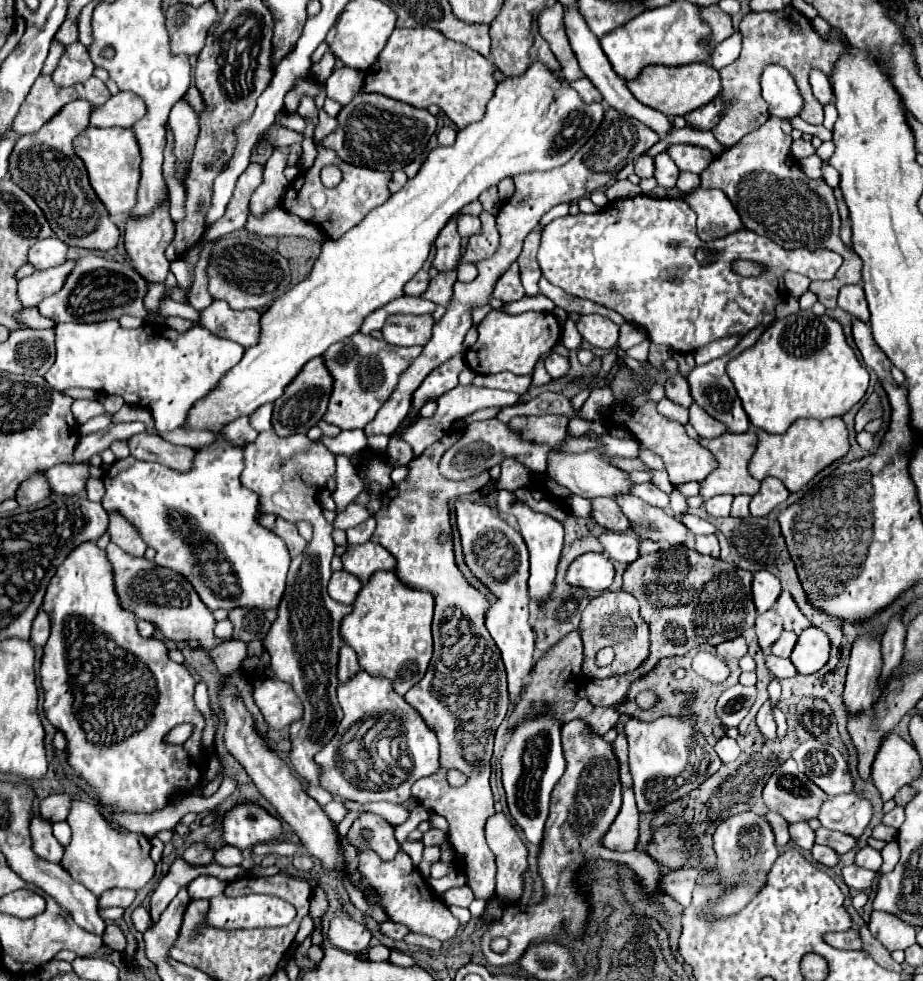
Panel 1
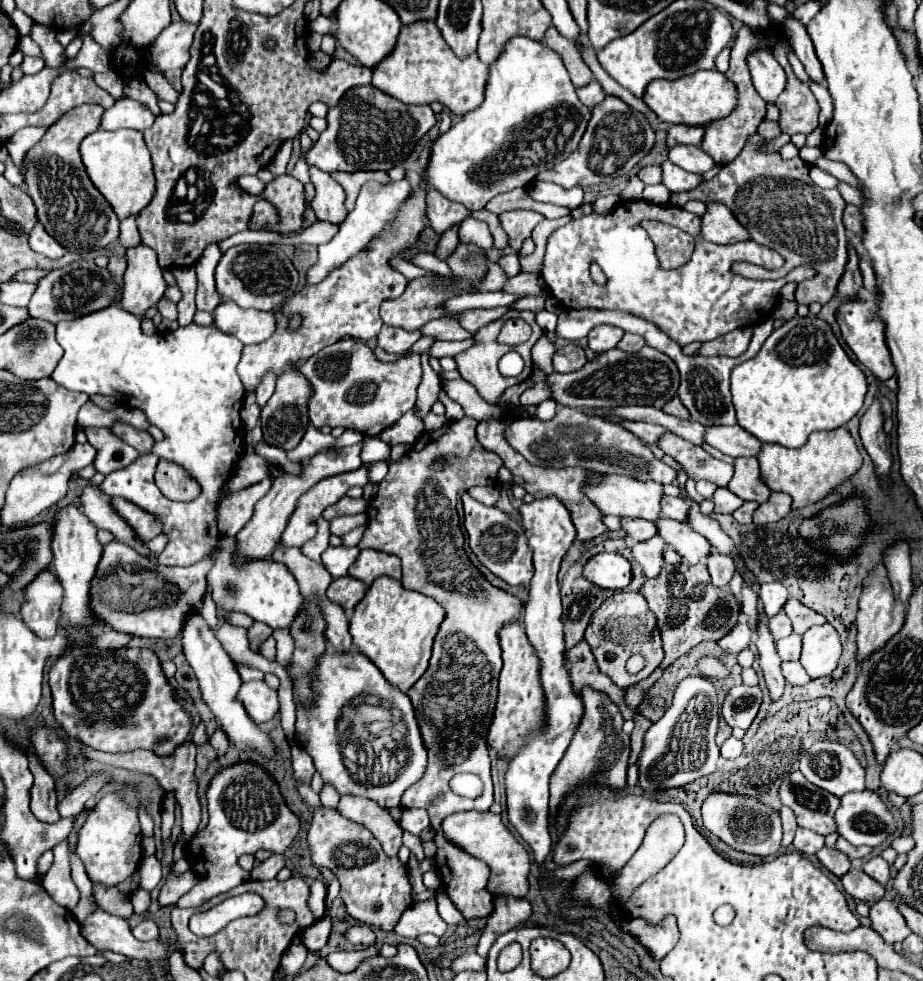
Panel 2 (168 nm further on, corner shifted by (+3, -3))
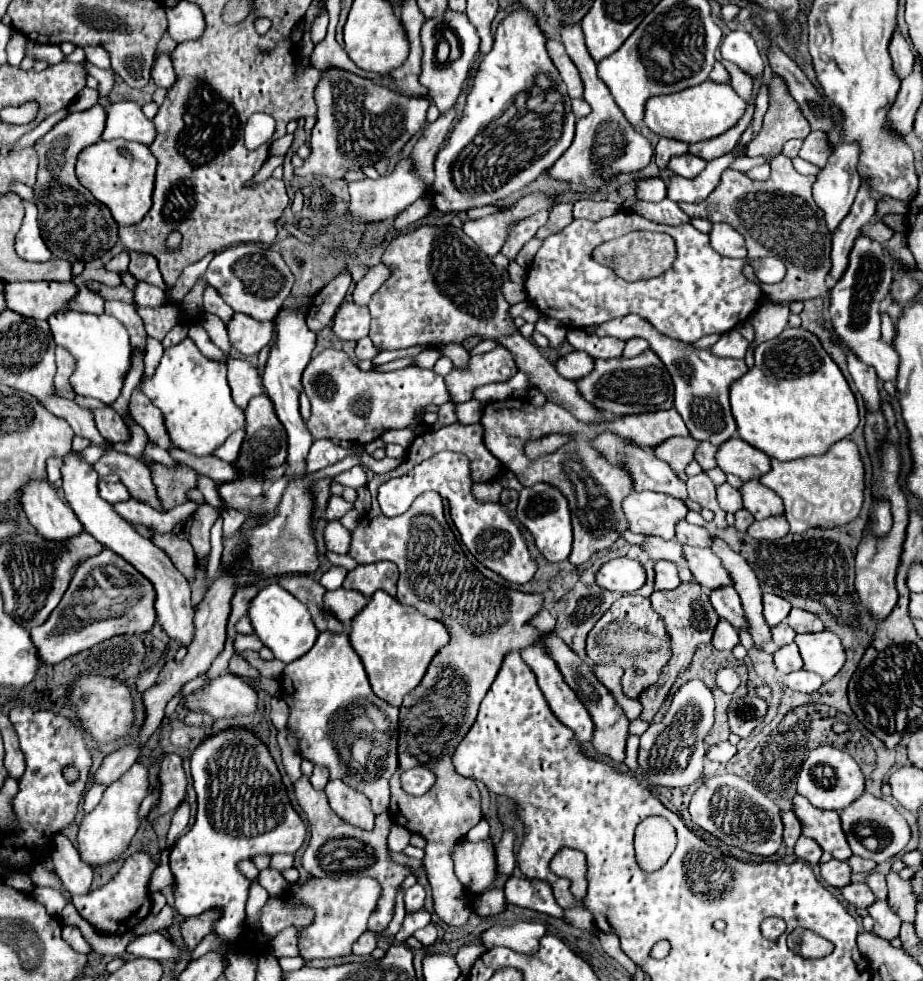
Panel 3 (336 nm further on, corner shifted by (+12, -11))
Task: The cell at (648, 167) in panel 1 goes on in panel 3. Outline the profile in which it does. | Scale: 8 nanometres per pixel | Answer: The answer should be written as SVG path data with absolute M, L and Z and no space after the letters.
M658 177L640 179L638 189L636 189L636 197L640 201L662 201L662 199L666 199L666 183Z

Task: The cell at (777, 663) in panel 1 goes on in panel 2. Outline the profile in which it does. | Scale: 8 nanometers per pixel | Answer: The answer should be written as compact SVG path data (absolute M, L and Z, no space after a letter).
M789 661L789 663L781 663L781 669L783 669L783 677L787 683L791 685L805 685L809 681L805 669L801 667L799 661Z

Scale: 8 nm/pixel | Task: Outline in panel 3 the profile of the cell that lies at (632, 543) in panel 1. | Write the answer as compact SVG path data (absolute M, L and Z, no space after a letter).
M656 561L656 589L658 591L670 591L682 585L678 577L678 567L670 561Z

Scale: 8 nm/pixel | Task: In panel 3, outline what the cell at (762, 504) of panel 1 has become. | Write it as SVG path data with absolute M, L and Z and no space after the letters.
M768 517L764 521L754 521L748 529L748 535L758 541L774 541L778 537L786 537L790 533L790 525L784 517Z

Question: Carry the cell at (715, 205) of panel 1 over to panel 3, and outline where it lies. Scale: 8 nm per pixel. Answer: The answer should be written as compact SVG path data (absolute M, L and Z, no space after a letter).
M716 223L712 227L710 245L726 257L738 257L738 259L746 257L746 245L742 241L742 235L728 223Z

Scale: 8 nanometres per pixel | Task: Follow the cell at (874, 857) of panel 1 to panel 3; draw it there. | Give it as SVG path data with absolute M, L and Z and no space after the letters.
M870 873L866 877L868 887L872 889L872 893L876 895L876 899L886 899L888 897L888 889L886 889L886 877L882 873Z

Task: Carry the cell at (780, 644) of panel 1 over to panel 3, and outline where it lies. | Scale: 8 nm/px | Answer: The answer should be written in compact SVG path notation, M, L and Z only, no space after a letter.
M790 643L786 647L780 647L774 653L774 663L780 673L790 673L790 671L800 671L802 669L802 657L798 653L796 643Z

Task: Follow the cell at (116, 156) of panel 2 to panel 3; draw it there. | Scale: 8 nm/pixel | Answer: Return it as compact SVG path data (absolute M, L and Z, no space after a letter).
M124 139L98 141L78 155L76 175L80 183L112 211L118 225L134 225L150 211L156 163L150 149L142 143Z

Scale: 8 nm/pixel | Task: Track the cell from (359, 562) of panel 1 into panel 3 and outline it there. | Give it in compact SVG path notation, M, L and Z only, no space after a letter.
M376 561L370 565L358 565L354 571L350 571L344 581L344 587L356 589L366 597L372 597L378 589L396 597L396 581L398 567L390 561Z

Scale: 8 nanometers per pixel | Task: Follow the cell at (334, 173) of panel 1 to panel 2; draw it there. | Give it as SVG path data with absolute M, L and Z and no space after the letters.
M309 167L309 175L311 175L311 183L315 185L315 199L311 203L317 219L321 221L329 221L329 223L341 223L347 217L345 211L345 191L341 189L341 185L337 181L331 179L329 173L323 173L321 169Z

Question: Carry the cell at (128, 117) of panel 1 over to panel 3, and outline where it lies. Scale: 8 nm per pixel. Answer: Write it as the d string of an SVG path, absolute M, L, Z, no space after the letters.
M132 101L114 103L108 109L106 129L102 139L126 139L126 141L138 141L144 145L150 145L156 139L156 127L150 119L144 117L142 109Z

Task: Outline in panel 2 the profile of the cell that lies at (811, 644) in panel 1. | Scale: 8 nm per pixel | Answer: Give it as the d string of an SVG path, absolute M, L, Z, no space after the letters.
M825 623L819 627L811 627L803 635L803 651L801 651L801 665L811 679L829 675L841 657L841 641L839 633L833 625Z

